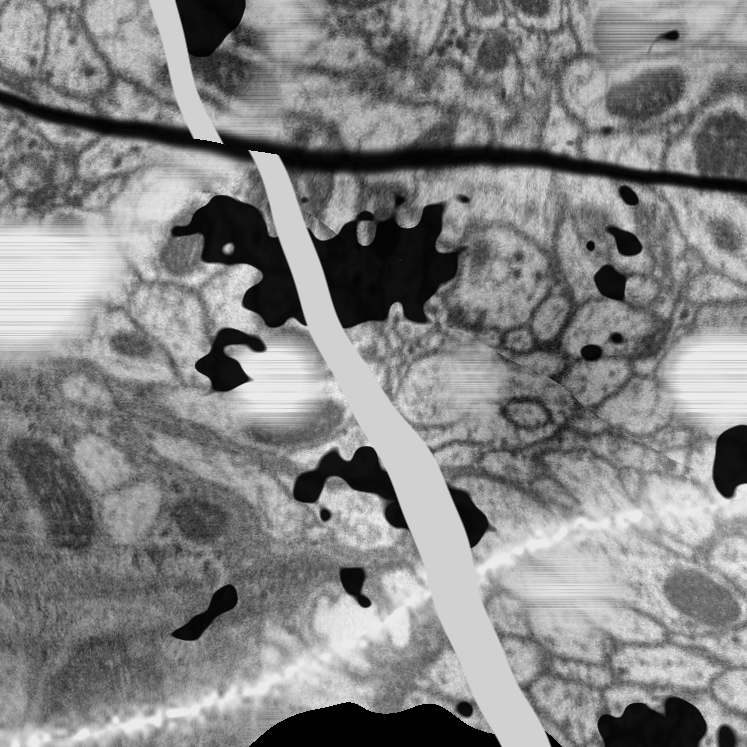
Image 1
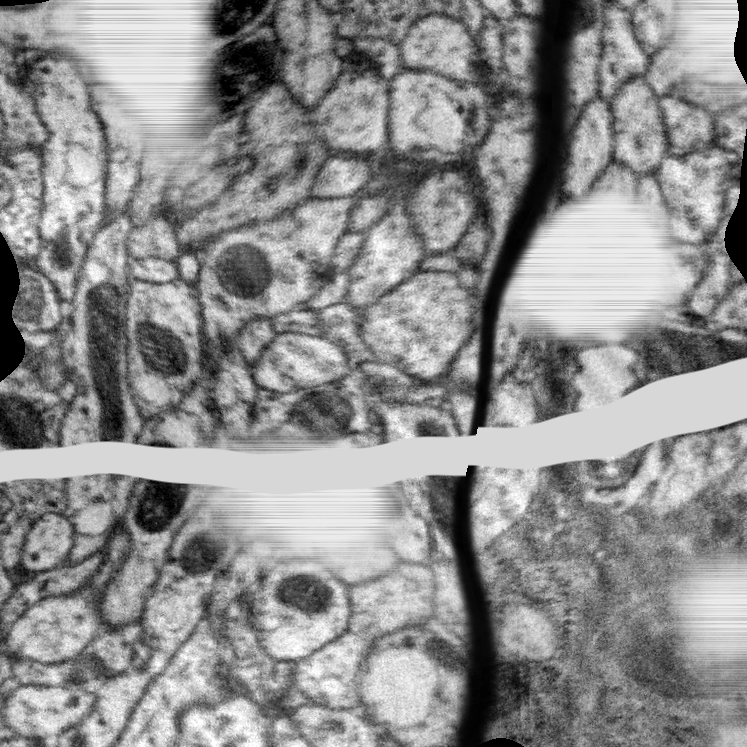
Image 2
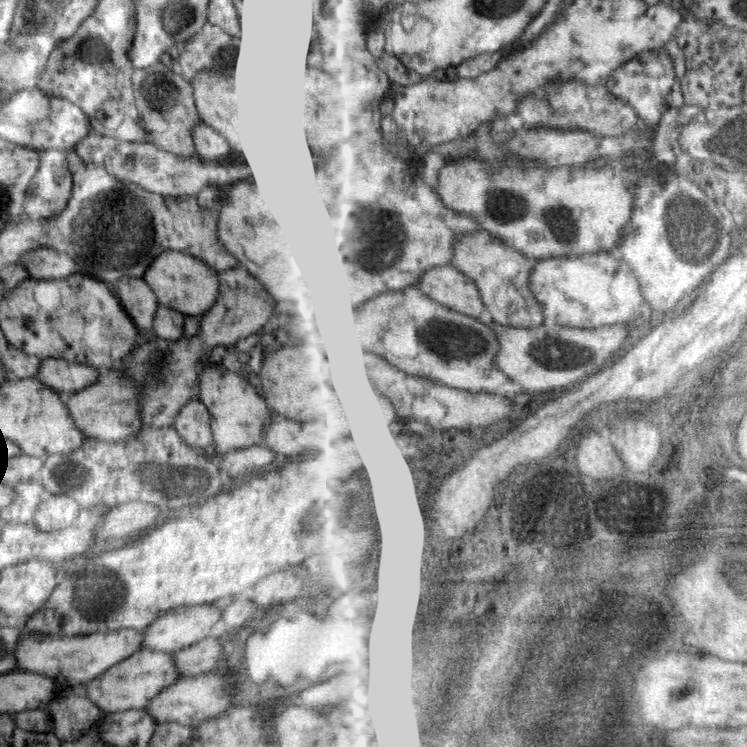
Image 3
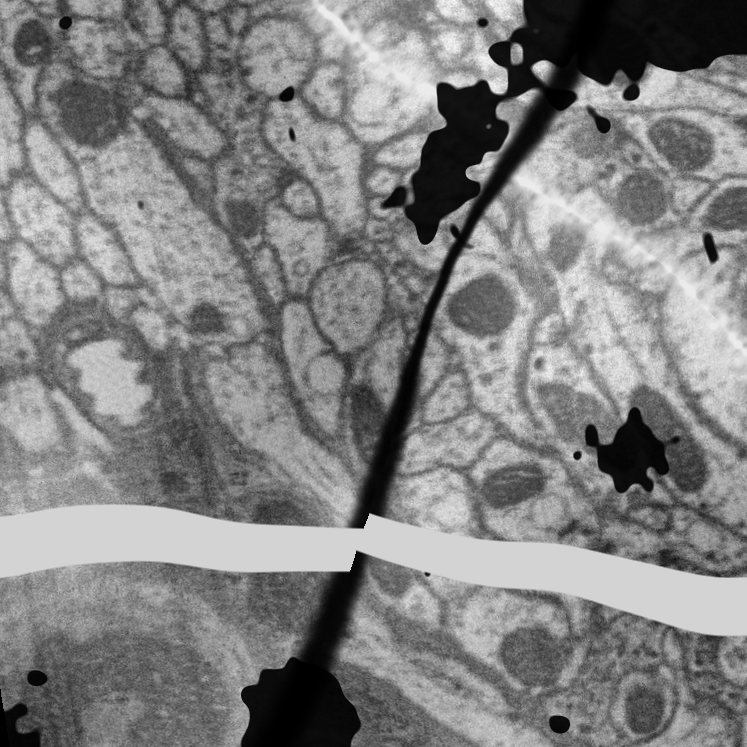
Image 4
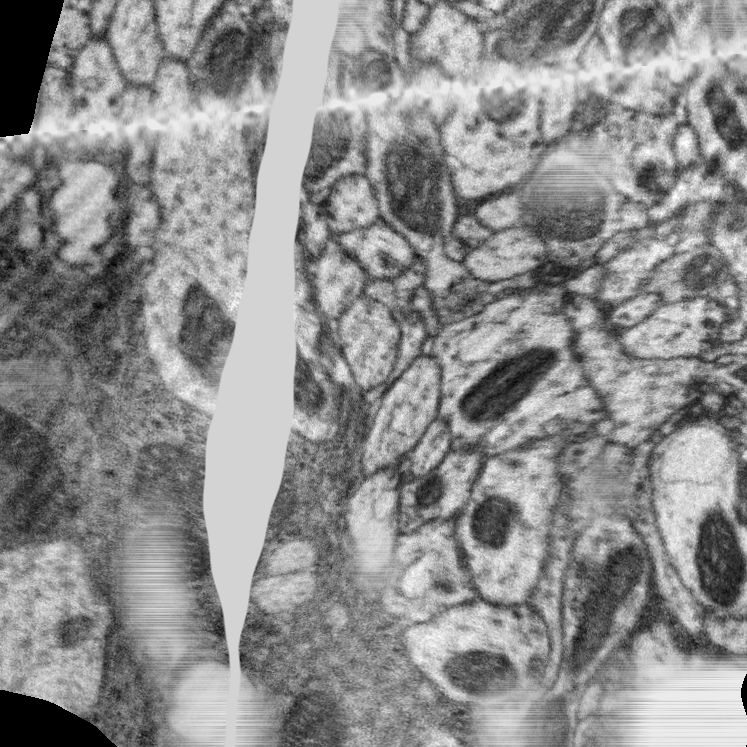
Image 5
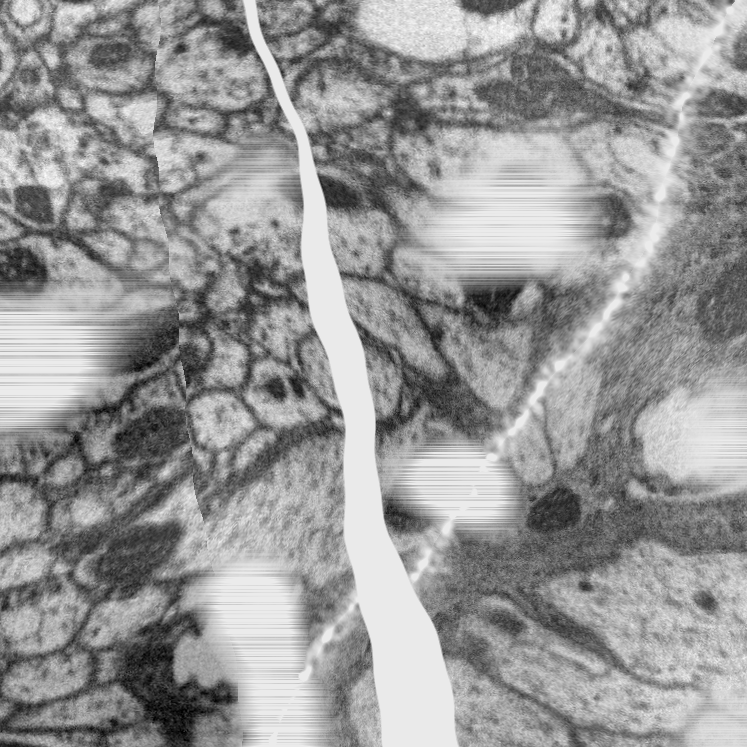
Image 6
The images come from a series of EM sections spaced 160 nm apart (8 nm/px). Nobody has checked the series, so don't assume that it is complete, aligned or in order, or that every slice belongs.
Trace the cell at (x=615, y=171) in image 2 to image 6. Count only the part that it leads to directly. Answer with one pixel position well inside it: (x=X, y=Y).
(x=32, y=683)

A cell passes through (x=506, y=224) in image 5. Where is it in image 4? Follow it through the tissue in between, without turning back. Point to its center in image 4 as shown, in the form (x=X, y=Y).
(x=400, y=153)

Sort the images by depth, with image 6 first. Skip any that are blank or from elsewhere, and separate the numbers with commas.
6, 5, 3, 4, 1, 2

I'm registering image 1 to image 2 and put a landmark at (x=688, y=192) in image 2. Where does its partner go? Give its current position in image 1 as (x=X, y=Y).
(x=561, y=702)

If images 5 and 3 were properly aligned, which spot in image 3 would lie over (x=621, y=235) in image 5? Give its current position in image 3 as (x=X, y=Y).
(x=130, y=171)

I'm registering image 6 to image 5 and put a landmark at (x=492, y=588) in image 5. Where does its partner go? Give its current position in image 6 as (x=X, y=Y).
(x=598, y=186)

